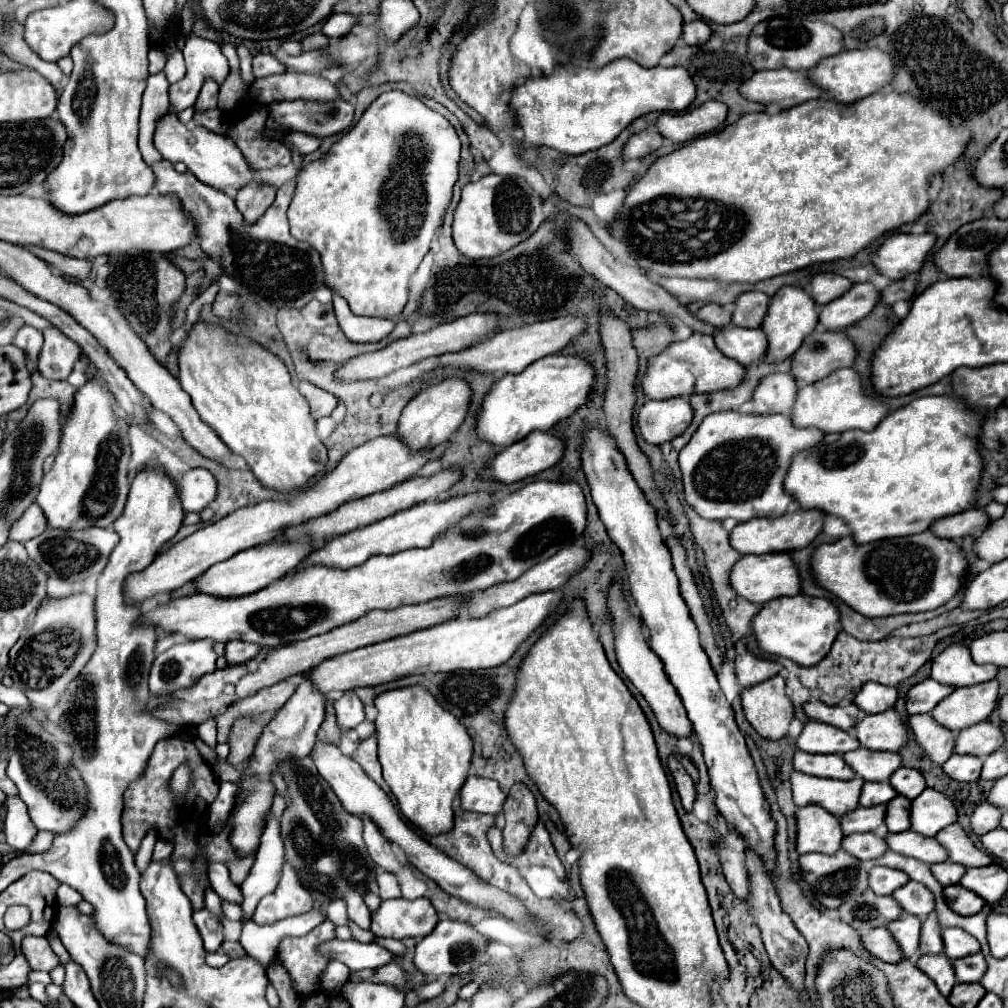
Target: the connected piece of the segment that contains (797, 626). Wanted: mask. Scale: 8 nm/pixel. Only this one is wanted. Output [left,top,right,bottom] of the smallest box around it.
[752,595,838,667]

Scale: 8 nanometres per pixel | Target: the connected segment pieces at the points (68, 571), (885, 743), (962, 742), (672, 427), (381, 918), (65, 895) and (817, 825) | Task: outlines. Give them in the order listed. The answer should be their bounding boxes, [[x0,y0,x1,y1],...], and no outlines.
[[24,527,118,581],[854,709,908,751],[954,721,1004,757],[638,397,692,445],[370,899,438,939],[56,883,82,905],[796,805,842,853]]

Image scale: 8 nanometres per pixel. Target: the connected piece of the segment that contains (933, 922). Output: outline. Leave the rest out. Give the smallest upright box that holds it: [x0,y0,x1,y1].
[920,913,942,955]

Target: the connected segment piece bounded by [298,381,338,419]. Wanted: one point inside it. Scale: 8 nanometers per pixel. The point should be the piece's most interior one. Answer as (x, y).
(322, 403)

